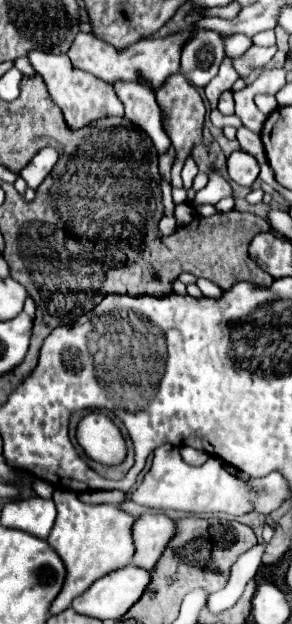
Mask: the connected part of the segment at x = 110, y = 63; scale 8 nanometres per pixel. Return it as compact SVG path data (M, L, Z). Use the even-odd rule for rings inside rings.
M190 26L184 32L178 34L170 34L166 38L158 38L158 40L140 40L136 44L130 44L124 50L116 50L112 44L106 44L104 40L96 38L94 34L84 34L80 32L70 48L70 60L74 68L80 68L84 72L90 72L92 76L114 84L118 80L124 82L146 82L150 84L152 90L158 90L160 84L164 84L164 80L172 74L176 74L180 70L180 44L184 44L184 36L188 36L188 32L194 32L196 28Z

